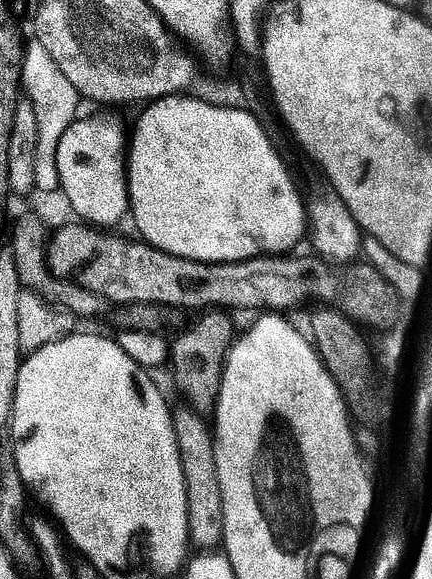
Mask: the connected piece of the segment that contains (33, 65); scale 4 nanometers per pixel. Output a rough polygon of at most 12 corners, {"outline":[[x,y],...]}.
{"outline":[[35,38],[21,83],[38,121],[33,187],[60,187],[57,146],[80,95]]}

